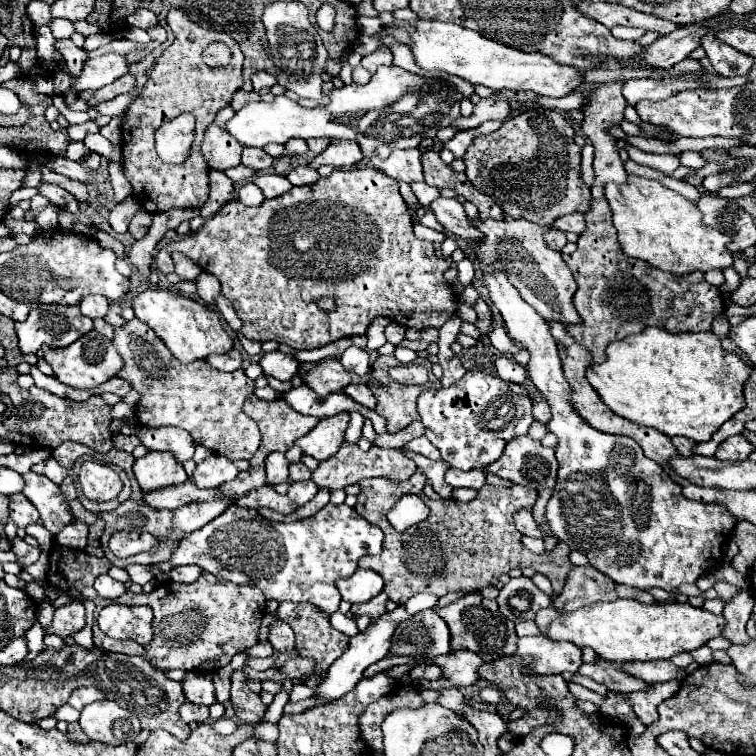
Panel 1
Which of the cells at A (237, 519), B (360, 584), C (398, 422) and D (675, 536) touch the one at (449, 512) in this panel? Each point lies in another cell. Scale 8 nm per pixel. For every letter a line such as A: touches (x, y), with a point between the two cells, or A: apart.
A: touches (375, 525)
B: touches (376, 572)
C: apart
D: touches (566, 544)

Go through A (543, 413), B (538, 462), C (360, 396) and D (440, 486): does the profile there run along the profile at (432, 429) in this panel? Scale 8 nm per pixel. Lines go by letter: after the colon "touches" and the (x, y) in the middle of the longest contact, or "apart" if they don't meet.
A: touches (531, 411)
B: touches (504, 449)
C: apart
D: touches (446, 462)

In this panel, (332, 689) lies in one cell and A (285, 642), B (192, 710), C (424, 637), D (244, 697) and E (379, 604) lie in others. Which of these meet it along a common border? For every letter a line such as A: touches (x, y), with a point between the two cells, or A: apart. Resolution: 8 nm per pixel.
A: apart
B: apart
C: touches (393, 633)
D: apart
E: touches (379, 617)

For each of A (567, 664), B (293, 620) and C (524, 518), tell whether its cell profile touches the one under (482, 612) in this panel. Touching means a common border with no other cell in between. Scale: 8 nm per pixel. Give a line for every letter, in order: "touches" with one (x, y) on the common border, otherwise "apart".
A: touches (516, 646)
B: apart
C: apart

